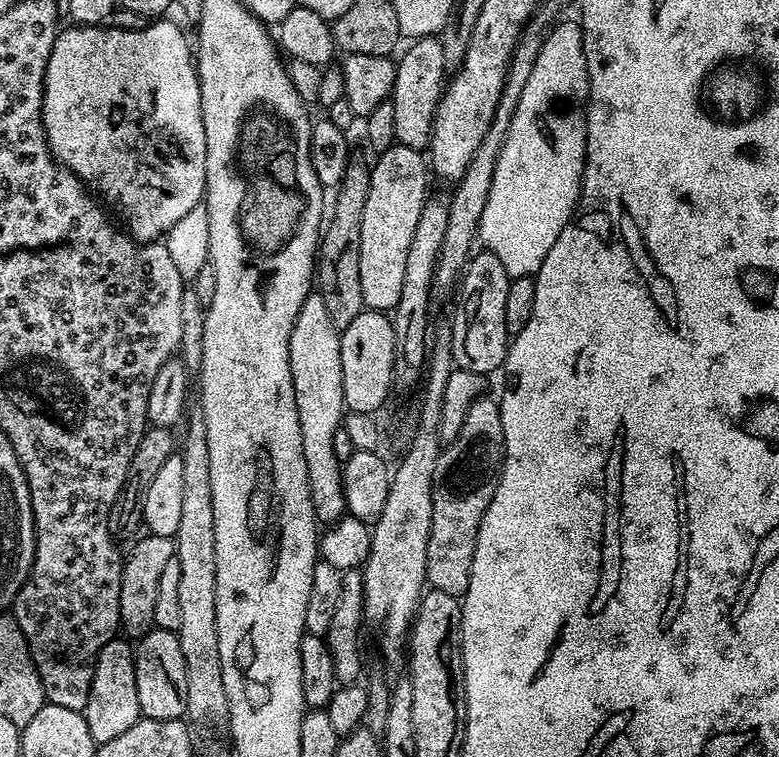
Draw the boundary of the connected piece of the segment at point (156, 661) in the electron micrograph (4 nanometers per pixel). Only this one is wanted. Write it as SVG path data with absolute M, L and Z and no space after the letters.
M153 627L139 637L134 651L136 653L136 677L138 678L138 706L141 717L145 720L181 719L188 711L186 706L186 658L182 658L182 646L178 642L176 633Z

